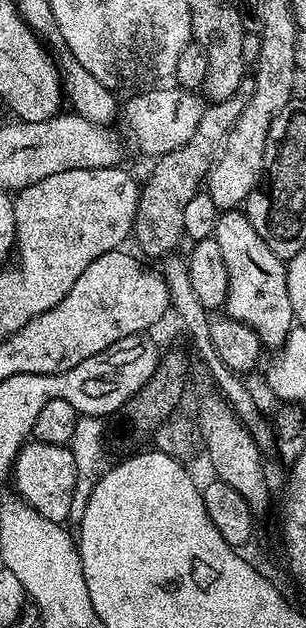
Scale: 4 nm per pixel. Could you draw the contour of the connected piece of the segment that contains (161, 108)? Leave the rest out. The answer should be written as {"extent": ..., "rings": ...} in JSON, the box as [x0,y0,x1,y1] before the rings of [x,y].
{"extent":[122,85,205,157],"rings":[[[160,85],[157,91],[144,89],[141,95],[132,95],[122,103],[122,123],[132,143],[144,155],[159,157],[186,145],[194,137],[194,129],[204,116],[205,100],[197,92],[181,91],[175,85]]]}

